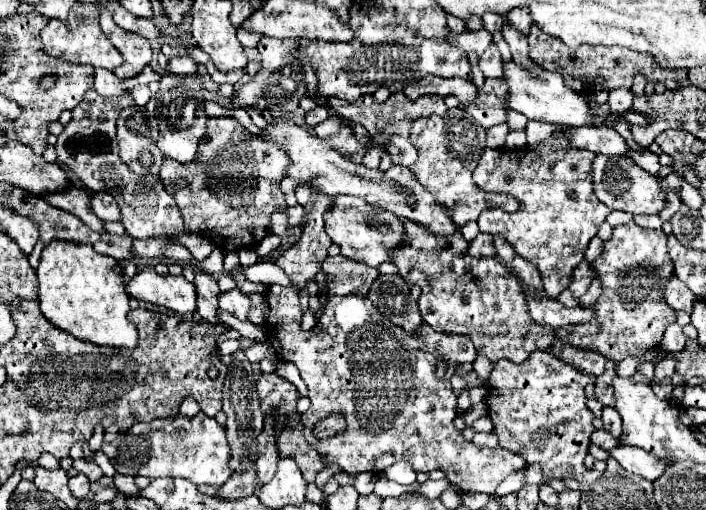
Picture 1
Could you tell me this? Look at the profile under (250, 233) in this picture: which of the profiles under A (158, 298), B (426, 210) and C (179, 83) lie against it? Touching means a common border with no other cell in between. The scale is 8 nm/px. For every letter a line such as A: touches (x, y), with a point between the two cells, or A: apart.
A: apart
B: touches (286, 167)
C: touches (196, 149)

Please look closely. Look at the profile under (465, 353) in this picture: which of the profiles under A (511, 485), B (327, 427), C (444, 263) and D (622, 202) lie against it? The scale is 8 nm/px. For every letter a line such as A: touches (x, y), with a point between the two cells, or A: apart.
A: touches (505, 479)
B: touches (332, 435)
C: touches (454, 333)
D: apart

